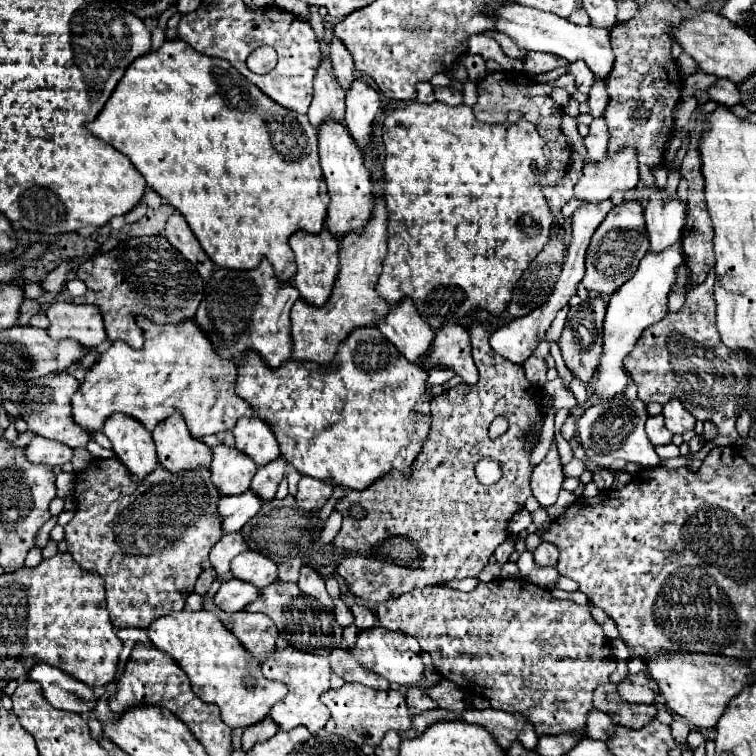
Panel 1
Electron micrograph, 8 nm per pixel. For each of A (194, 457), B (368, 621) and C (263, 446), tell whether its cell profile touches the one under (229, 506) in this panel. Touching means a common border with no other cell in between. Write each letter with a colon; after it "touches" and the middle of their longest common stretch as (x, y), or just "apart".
A: apart
B: apart
C: apart

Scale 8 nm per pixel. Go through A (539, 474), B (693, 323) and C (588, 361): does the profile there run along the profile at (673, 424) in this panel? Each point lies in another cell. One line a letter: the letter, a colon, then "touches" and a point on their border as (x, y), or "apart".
A: apart
B: touches (682, 405)
C: apart

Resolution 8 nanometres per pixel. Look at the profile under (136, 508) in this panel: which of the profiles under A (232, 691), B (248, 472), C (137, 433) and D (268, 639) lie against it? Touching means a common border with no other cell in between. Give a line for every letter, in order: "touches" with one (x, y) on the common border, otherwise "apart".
A: touches (163, 615)
B: touches (212, 483)
C: touches (127, 471)
D: apart

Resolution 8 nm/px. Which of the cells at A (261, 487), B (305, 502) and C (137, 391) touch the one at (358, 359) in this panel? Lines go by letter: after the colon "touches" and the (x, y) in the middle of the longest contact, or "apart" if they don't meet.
A: touches (285, 460)
B: touches (319, 479)
C: touches (238, 394)

